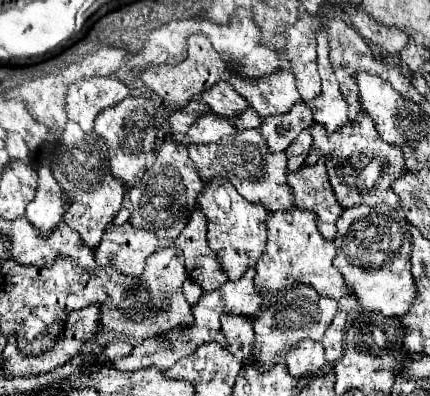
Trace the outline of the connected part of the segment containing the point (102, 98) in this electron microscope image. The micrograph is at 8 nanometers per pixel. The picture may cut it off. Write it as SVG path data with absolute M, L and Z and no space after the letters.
M89 78L89 80L79 80L75 82L69 92L67 92L67 116L69 120L77 122L83 132L91 132L93 120L103 108L117 106L117 102L129 98L133 92L129 86L125 86L119 78Z

